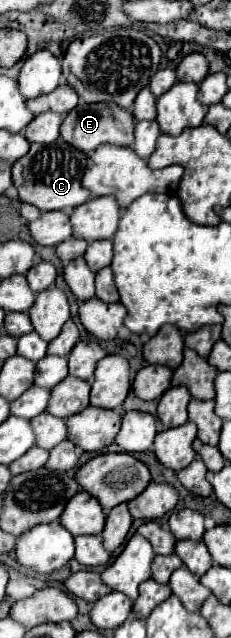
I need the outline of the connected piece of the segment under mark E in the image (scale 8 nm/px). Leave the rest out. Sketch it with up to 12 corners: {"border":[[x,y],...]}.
{"border":[[80,102],[60,136],[90,154],[132,146],[136,120],[114,104]]}

